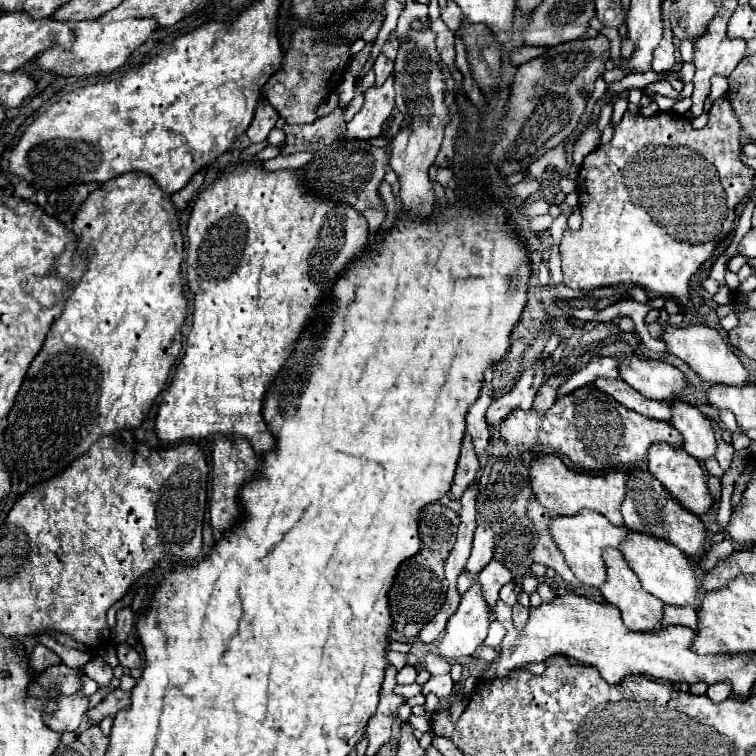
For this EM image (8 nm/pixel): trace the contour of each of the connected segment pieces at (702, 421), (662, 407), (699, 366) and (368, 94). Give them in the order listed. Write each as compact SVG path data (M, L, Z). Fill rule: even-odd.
M673 401L673 421L669 421L683 435L683 449L701 463L715 455L717 441L711 421L693 405Z
M597 379L595 389L611 395L621 405L625 405L625 407L629 407L629 409L633 409L633 411L637 411L645 417L655 417L655 419L661 419L661 421L669 421L669 413L671 413L669 405L643 397L633 387L629 387L623 379Z
M667 325L661 333L661 339L667 345L667 353L679 357L689 365L689 369L701 377L705 383L725 383L725 385L745 385L749 381L749 373L741 365L741 361L729 351L729 345L723 341L717 329L707 325L687 325L687 327L673 327Z
M387 77L383 85L373 85L365 91L365 101L359 113L347 123L349 139L373 139L381 135L381 125L395 107L393 77Z

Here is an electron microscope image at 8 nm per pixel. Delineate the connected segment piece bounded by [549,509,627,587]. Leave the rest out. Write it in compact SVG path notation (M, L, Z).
M585 509L573 517L561 517L561 515L551 517L549 533L551 533L555 545L561 547L565 563L569 565L573 575L589 587L601 587L605 583L605 565L603 565L603 557L601 557L603 549L619 547L627 535L627 529L609 525L609 521L605 517L601 517L599 513Z

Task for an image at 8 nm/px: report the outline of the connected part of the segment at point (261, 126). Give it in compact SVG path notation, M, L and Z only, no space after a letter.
M263 101L257 107L257 113L247 129L247 137L251 139L251 143L263 143L267 139L269 131L275 127L277 119L279 119L279 113L267 101Z

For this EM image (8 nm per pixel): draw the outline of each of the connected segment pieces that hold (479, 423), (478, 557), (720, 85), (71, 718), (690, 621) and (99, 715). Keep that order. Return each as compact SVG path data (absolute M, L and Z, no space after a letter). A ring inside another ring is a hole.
M483 383L483 391L481 397L477 399L475 405L471 405L469 413L467 413L467 433L473 439L473 447L477 457L485 455L487 443L489 443L489 429L485 423L485 411L491 405L491 397L489 397L489 383Z
M479 525L475 529L475 539L473 539L473 549L471 549L471 557L467 561L465 571L477 575L491 559L493 559L493 539L495 533L491 527L487 525Z
M713 77L709 99L711 99L711 101L715 101L715 99L723 97L723 95L727 93L727 87L729 87L729 85L727 85L727 79L725 79L725 77Z
M83 693L75 695L63 695L59 697L59 709L53 715L45 715L45 723L49 729L57 733L75 731L83 719L83 715L89 709L89 697Z
M665 605L663 609L663 625L683 625L697 629L697 611L689 605L685 607L671 607Z
M115 689L97 707L89 709L87 717L89 717L91 723L97 723L99 725L103 719L107 719L107 717L113 719L115 713L119 713L119 711L123 711L127 707L129 707L129 693L127 691L121 691L121 689Z

